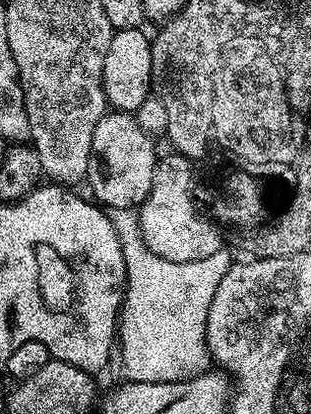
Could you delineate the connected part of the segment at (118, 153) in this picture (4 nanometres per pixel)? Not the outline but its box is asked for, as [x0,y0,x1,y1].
[86,112,158,211]

